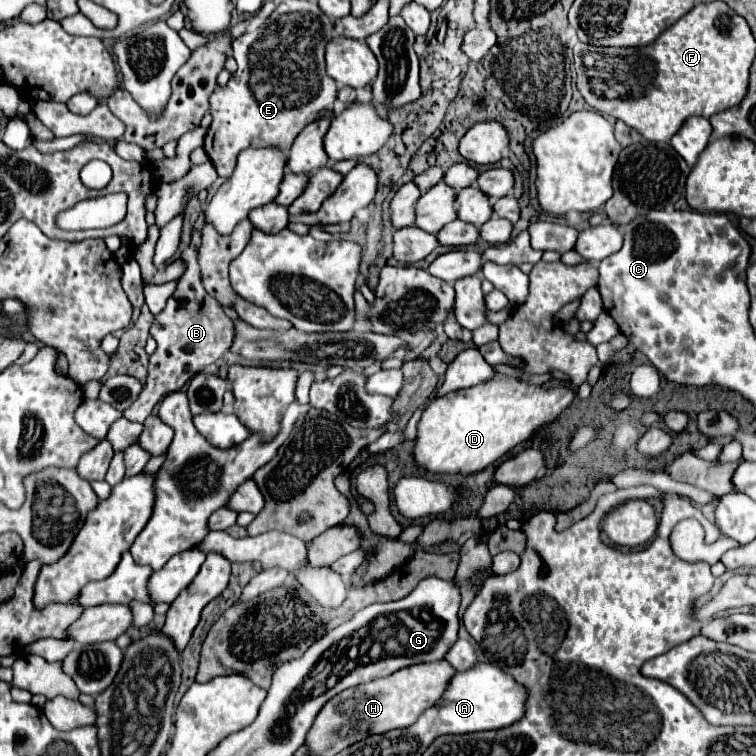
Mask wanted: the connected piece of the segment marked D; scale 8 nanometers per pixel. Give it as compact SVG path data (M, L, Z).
M502 373L484 385L452 391L422 411L412 449L414 463L430 473L478 473L526 441L542 425L554 421L572 399L574 393L570 389L526 385Z

